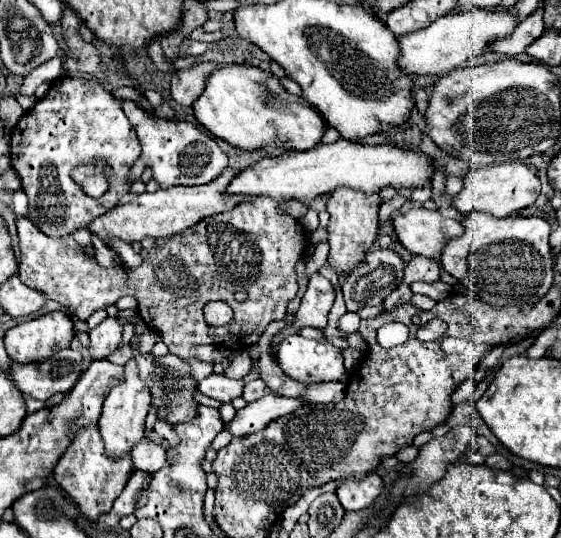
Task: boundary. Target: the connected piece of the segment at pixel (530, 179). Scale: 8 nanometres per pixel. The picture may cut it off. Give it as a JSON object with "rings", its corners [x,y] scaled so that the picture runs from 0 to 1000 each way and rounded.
{"rings":[[[929,303],[872,307],[872,310],[854,310],[836,318],[836,325],[825,336],[825,351],[815,362],[807,362],[804,381],[825,400],[836,400],[840,392],[865,392],[882,403],[904,403],[914,392],[950,381],[961,362],[961,351],[964,351],[961,329]]]}

